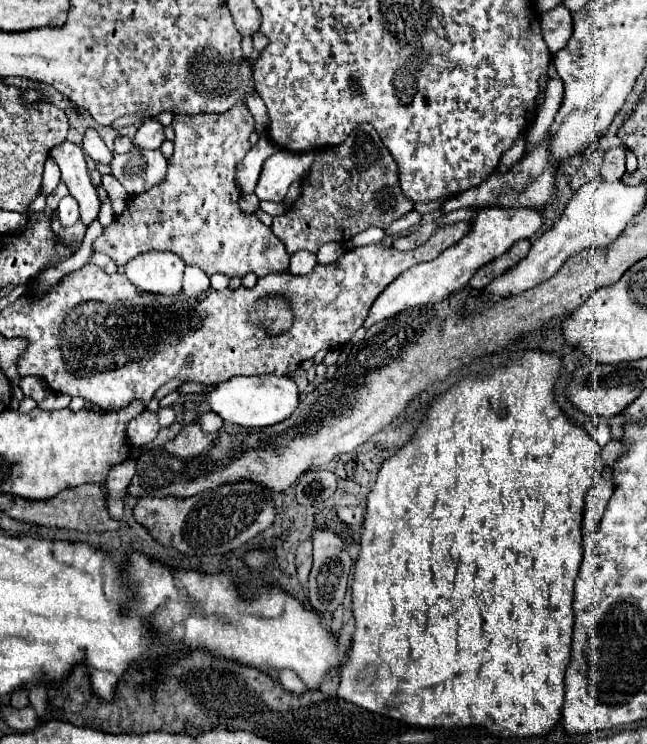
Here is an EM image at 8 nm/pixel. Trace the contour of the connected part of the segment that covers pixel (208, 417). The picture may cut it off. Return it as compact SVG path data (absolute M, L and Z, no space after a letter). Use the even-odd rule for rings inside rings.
M201 413L195 423L205 431L205 433L217 433L217 429L223 427L223 421L217 413Z

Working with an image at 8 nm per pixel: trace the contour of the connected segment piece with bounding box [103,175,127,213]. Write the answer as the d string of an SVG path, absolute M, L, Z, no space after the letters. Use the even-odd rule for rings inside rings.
M103 175L103 185L105 185L105 189L107 189L107 193L113 201L113 211L117 211L117 213L123 211L123 207L127 203L127 193L125 193L123 185L117 179L109 177L109 175Z

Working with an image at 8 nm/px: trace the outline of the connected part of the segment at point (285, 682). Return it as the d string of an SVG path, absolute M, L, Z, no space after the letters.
M281 671L279 681L285 687L285 691L289 691L293 695L303 695L307 691L307 687L301 683L301 679L293 671Z

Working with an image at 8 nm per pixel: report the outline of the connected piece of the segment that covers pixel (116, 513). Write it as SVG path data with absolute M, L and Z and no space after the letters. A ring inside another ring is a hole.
M127 459L125 463L115 465L105 481L107 487L107 509L115 519L121 519L123 515L123 499L125 499L125 491L131 483L131 477L135 473L135 461Z

